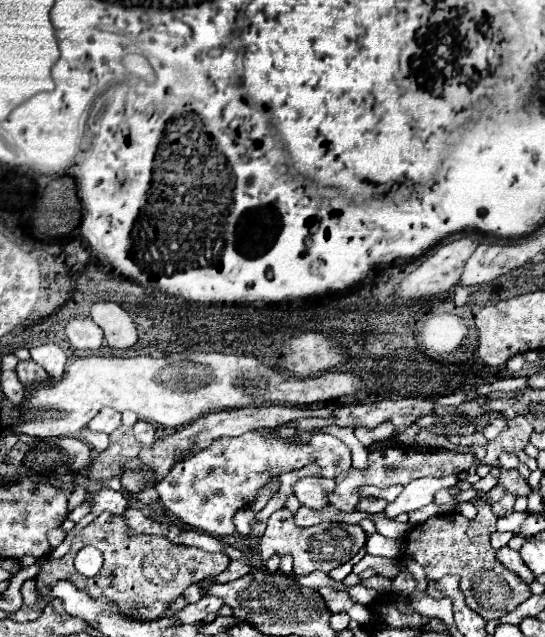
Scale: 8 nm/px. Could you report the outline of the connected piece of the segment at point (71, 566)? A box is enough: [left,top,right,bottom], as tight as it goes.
[36,512,230,620]

